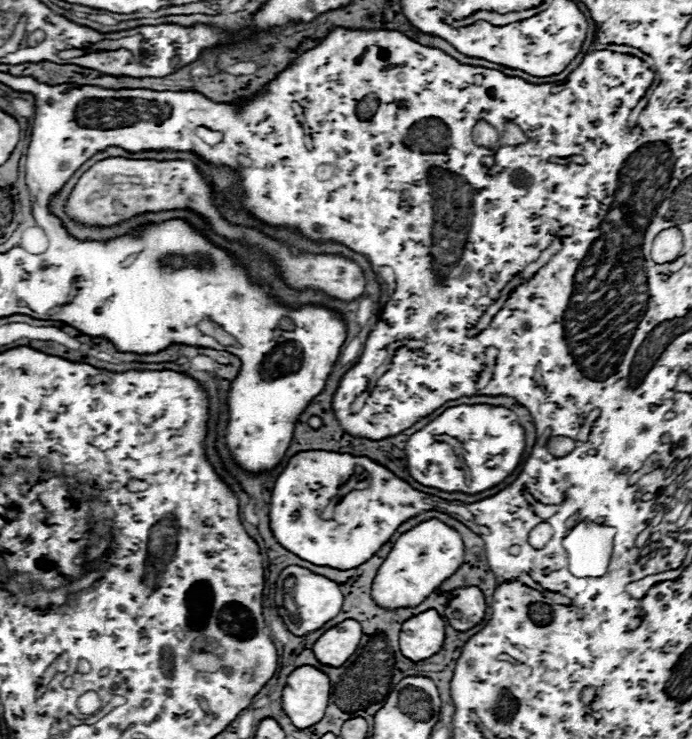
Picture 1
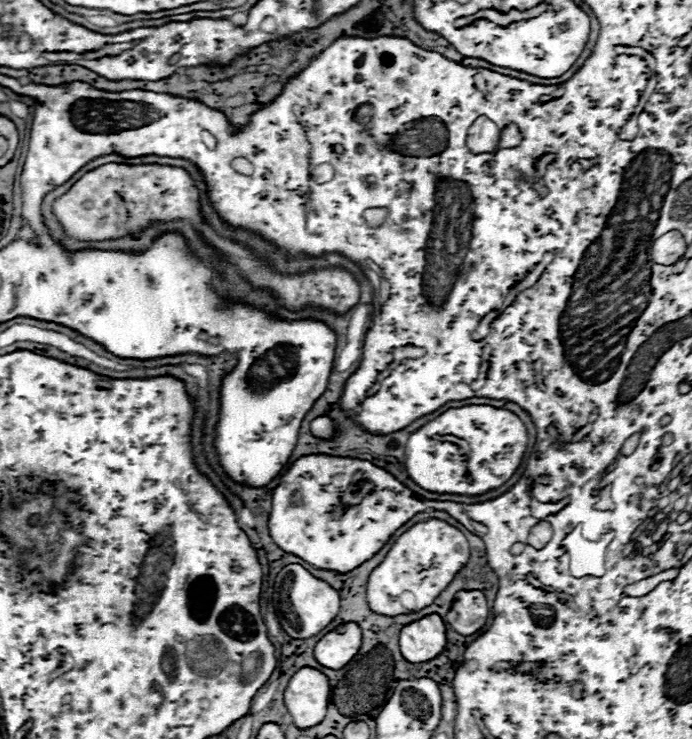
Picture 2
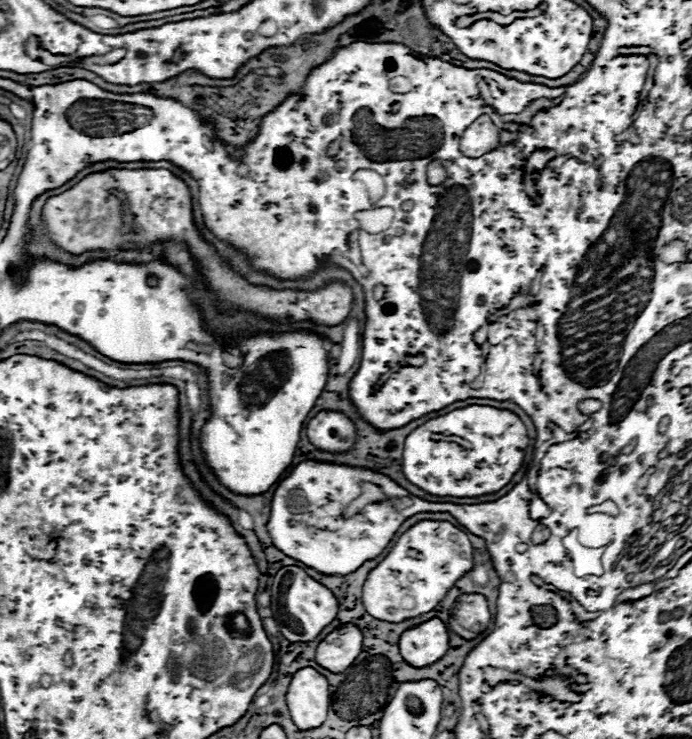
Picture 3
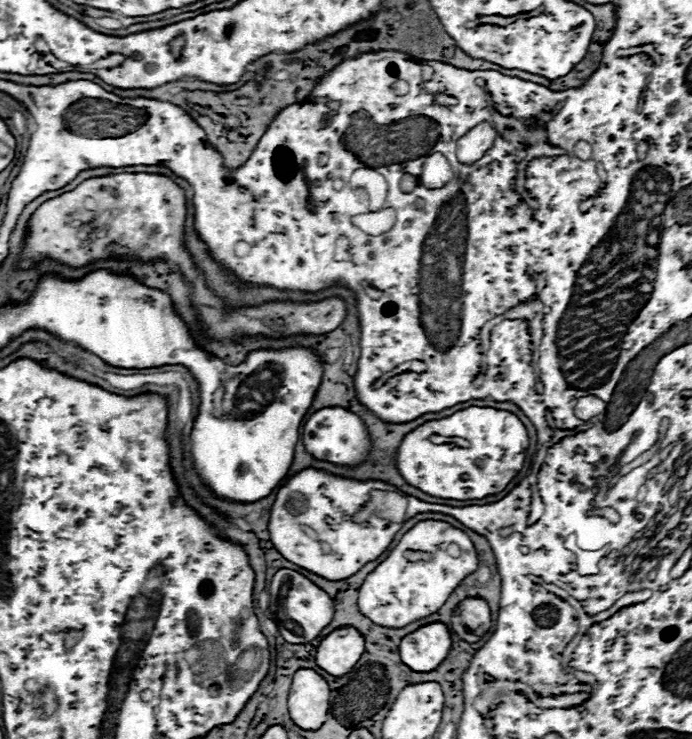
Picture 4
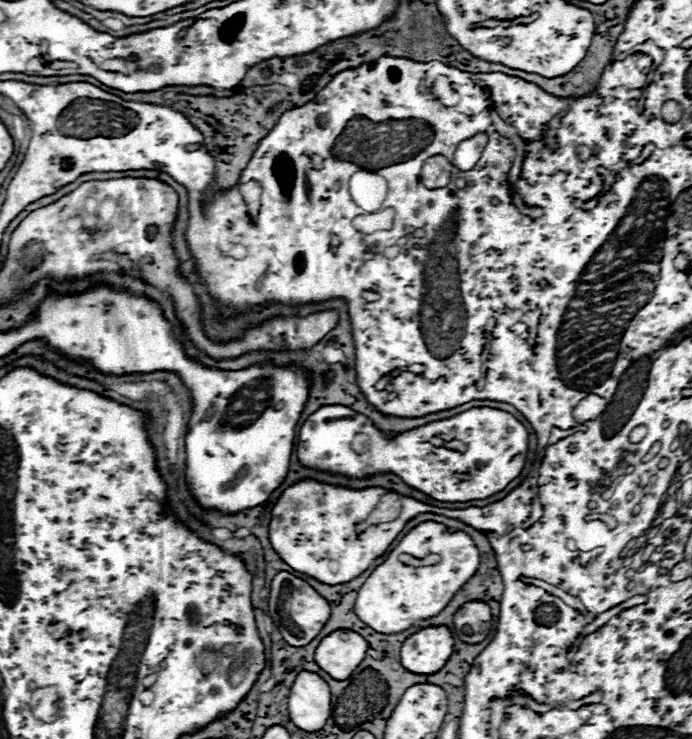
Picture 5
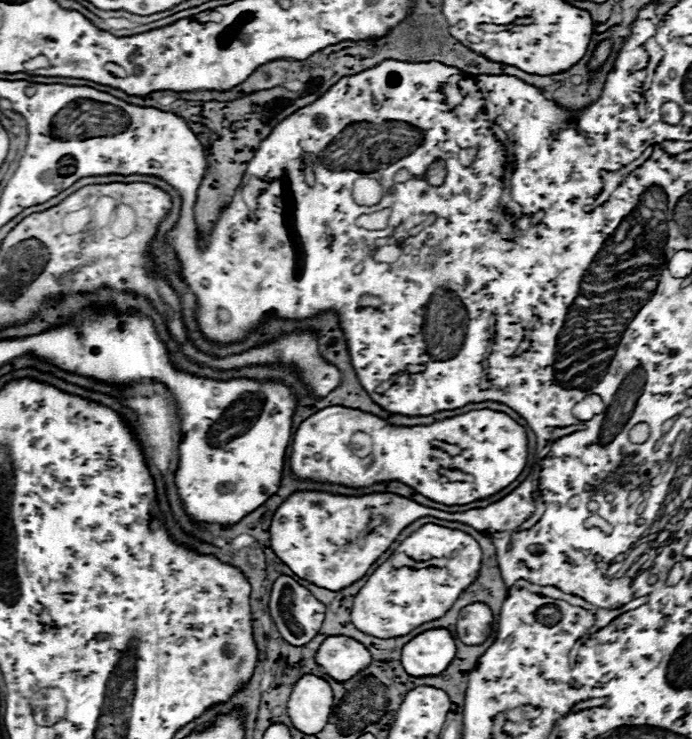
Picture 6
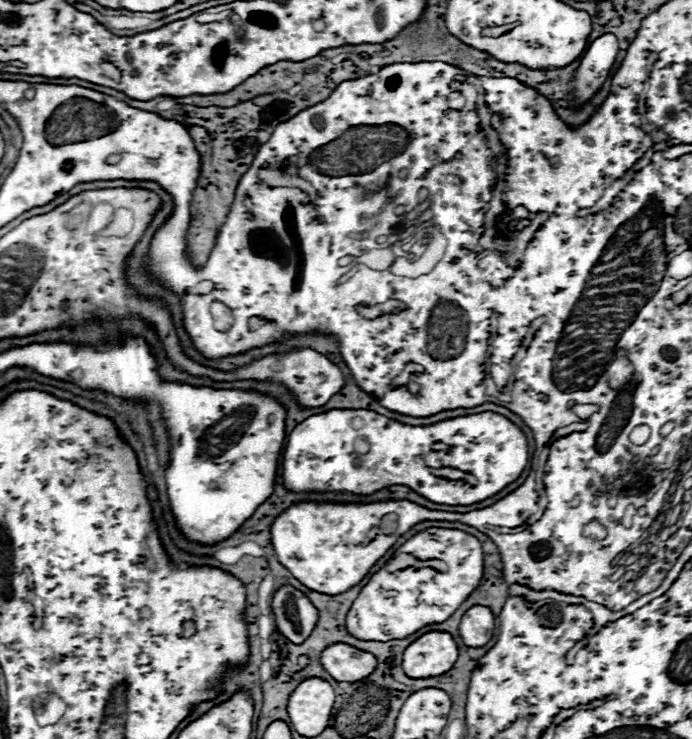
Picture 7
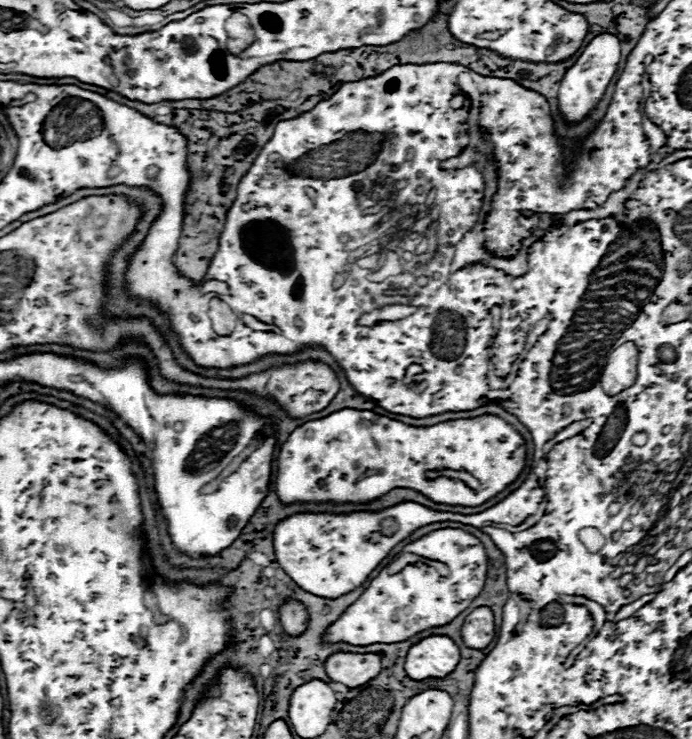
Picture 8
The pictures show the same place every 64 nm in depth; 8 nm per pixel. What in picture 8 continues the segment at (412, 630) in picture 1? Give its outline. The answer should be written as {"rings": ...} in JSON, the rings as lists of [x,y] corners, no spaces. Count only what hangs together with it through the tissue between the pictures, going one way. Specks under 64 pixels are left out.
{"rings":[[[428,636],[410,648],[404,670],[412,680],[444,678],[460,662],[460,648],[448,636]]]}

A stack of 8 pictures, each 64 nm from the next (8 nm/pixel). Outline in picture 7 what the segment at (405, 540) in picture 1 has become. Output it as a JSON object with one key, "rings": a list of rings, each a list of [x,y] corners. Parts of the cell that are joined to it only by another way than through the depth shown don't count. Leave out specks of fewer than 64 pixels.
{"rings":[[[428,528],[402,544],[400,552],[426,560],[444,560],[448,572],[438,572],[430,567],[408,567],[390,573],[385,567],[381,568],[368,580],[346,614],[344,626],[350,636],[366,642],[388,642],[402,640],[428,624],[440,624],[458,610],[462,598],[468,598],[478,588],[484,573],[480,540],[462,530]]]}

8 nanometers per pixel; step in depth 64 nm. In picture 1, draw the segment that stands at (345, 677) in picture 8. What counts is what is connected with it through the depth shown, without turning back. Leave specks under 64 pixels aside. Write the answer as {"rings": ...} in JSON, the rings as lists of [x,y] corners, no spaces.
{"rings":[[[344,620],[336,628],[330,628],[314,642],[314,656],[320,664],[342,666],[358,648],[362,628],[356,620]]]}

